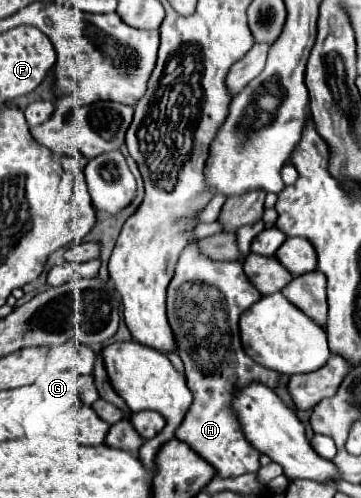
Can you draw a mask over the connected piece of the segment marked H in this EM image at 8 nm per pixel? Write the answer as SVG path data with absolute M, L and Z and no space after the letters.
M189 240L185 250L181 252L177 268L175 268L175 276L167 288L167 318L169 318L169 326L175 334L175 352L183 360L187 386L195 396L189 412L185 414L181 426L177 428L175 438L187 442L193 450L197 450L199 456L203 456L211 466L215 466L219 478L235 478L241 474L257 472L261 468L261 464L259 464L261 452L255 446L251 446L251 442L245 438L241 424L237 420L237 414L231 408L235 390L245 388L247 384L253 384L253 382L267 384L271 390L275 390L281 380L279 372L269 370L269 368L257 364L255 360L251 360L245 354L241 340L239 340L239 316L247 308L251 308L259 298L261 298L261 292L245 276L243 262L211 260L199 252L197 240Z

